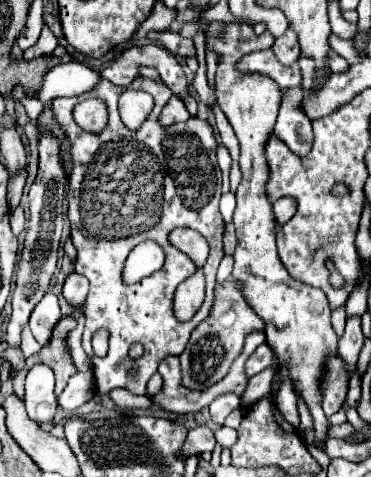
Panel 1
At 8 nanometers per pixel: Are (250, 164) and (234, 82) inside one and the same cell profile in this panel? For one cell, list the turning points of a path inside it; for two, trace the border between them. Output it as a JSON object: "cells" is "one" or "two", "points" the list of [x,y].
{"cells":"one","points":[[238,124]]}

